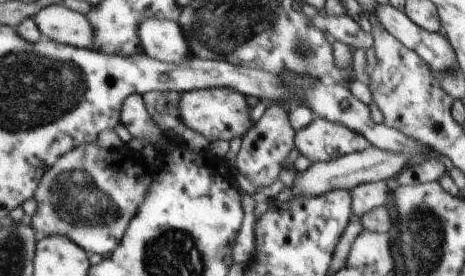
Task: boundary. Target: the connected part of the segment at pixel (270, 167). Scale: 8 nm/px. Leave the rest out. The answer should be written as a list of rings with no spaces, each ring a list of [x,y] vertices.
[[[270,104],[254,128],[242,138],[235,167],[253,186],[269,186],[280,179],[283,160],[293,148],[296,148],[296,130],[291,124],[290,113],[283,105]]]

